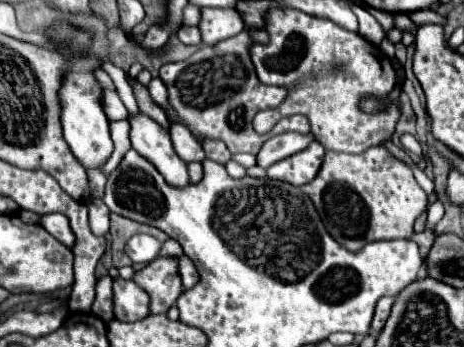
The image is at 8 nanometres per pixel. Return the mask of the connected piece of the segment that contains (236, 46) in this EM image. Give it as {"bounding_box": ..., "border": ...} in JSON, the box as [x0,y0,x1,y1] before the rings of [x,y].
{"bounding_box":[159,31,311,155],"border":[[[241,31],[235,37],[229,37],[217,45],[205,45],[197,53],[193,53],[187,61],[167,63],[159,69],[161,81],[169,91],[169,105],[177,111],[179,119],[185,121],[189,131],[195,137],[203,139],[219,139],[227,145],[231,153],[251,153],[257,155],[261,145],[285,131],[295,133],[311,133],[309,119],[303,115],[293,115],[277,123],[269,133],[257,135],[251,127],[255,113],[263,109],[273,109],[285,101],[289,89],[285,87],[267,87],[263,85],[253,69],[249,59],[249,43],[251,37],[247,31]]]}

